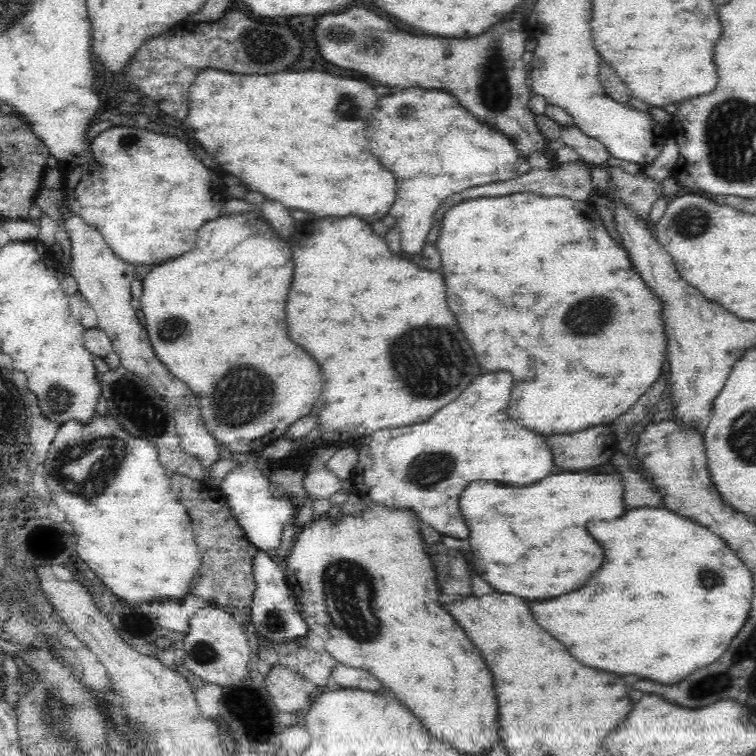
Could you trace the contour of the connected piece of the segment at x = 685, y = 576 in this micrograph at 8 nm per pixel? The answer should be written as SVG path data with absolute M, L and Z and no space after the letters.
M660 508L625 509L612 520L588 520L586 532L602 550L598 568L578 592L532 604L538 624L562 642L586 666L616 674L638 674L664 684L676 684L726 652L734 636L746 626L753 607L754 581L737 554L710 529Z

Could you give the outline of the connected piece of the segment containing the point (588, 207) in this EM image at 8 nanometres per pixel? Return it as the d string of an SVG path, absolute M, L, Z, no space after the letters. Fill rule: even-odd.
M519 192L512 196L486 196L486 198L474 198L456 204L450 208L444 216L444 226L438 238L438 248L442 254L442 274L446 276L446 288L448 288L448 304L452 312L456 314L456 320L474 348L474 354L482 368L490 372L508 370L514 376L514 392L510 400L508 414L514 422L526 426L528 430L534 430L538 434L572 434L580 430L610 424L620 414L628 412L638 398L652 388L652 384L660 378L662 364L666 362L668 352L668 338L666 338L666 326L662 324L662 299L654 295L654 291L646 285L646 281L638 274L635 266L629 258L627 250L612 238L607 232L600 215L591 202L578 202L563 196L542 196L534 192ZM608 370L614 370L614 374L624 374L624 394L618 390L618 378L622 376L606 376Z

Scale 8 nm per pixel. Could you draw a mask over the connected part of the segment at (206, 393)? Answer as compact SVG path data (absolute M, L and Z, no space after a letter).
M246 212L246 214L222 214L214 220L208 220L198 228L198 240L194 248L188 254L182 254L174 260L168 260L164 264L155 267L145 276L143 280L143 295L141 296L141 306L146 317L146 332L149 336L152 347L156 351L156 356L168 369L172 375L176 375L197 397L205 427L210 435L217 441L228 446L228 451L242 453L261 452L264 447L270 445L272 440L280 438L280 434L287 430L288 426L296 422L302 416L310 415L312 406L316 404L316 398L322 392L322 372L318 362L302 350L298 344L294 344L288 338L288 328L284 326L284 306L286 306L286 296L290 292L292 284L292 274L294 274L294 260L290 260L290 246L288 242L280 240L272 228L268 228L266 220L258 214Z

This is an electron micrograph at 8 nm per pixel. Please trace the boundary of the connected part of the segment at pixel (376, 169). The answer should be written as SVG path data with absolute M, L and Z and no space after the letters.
M205 68L198 73L190 87L190 110L186 116L186 128L190 130L190 136L202 146L202 150L212 154L214 160L224 166L224 170L228 170L230 174L240 178L248 190L262 192L270 200L280 200L286 208L308 210L308 212L314 212L316 216L334 216L334 218L358 216L362 220L372 222L372 220L382 218L390 210L390 204L396 194L396 182L394 182L394 174L390 170L386 170L376 160L376 156L372 156L370 144L366 140L366 118L372 112L374 104L378 102L378 94L366 82L354 80L354 78L342 78L342 76L334 76L334 74L326 74L326 72L318 72L318 70L260 74L260 76L250 76L250 74L234 76L232 72Z

